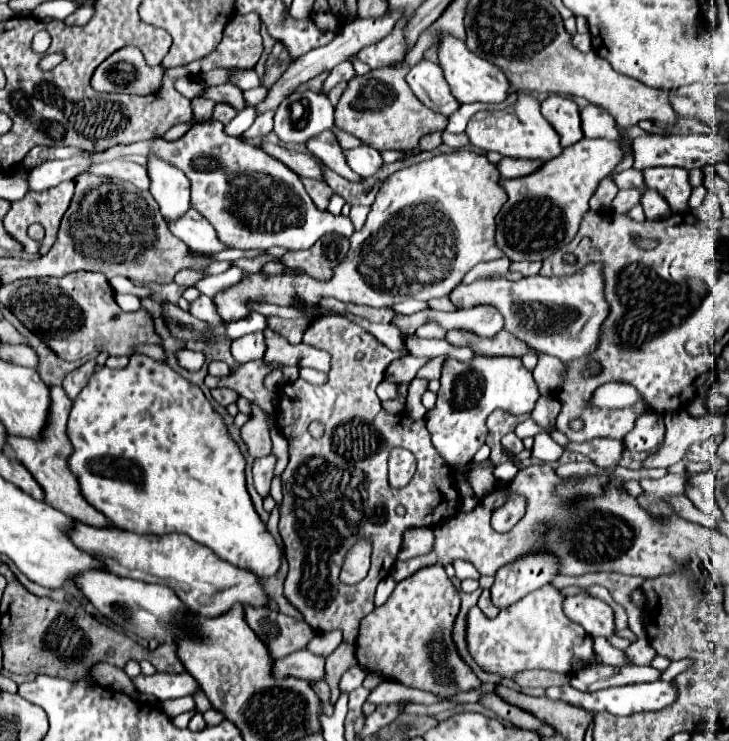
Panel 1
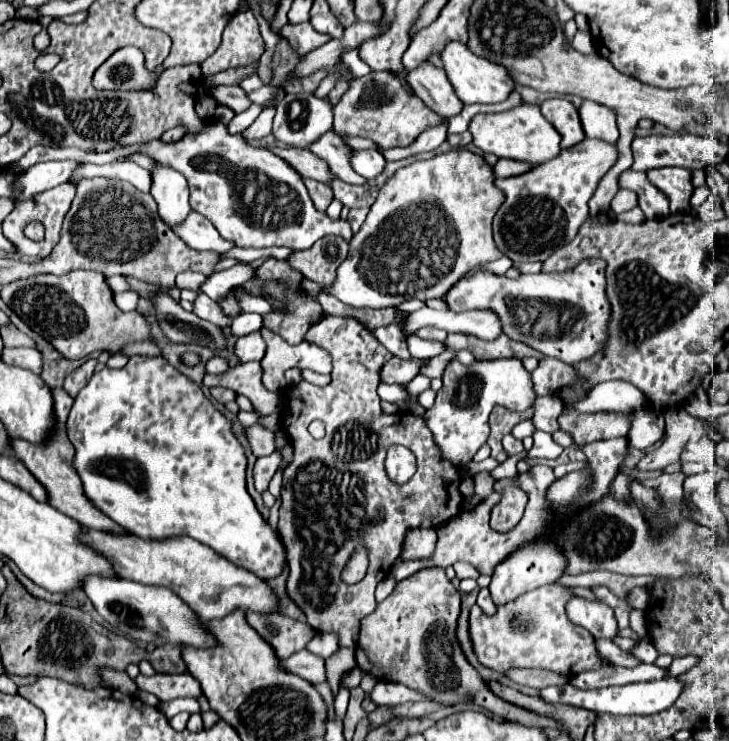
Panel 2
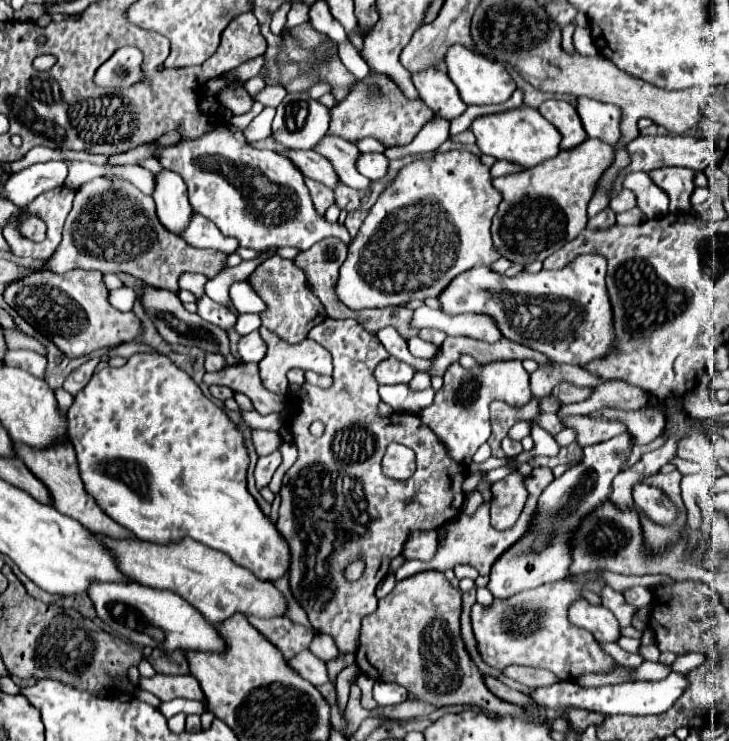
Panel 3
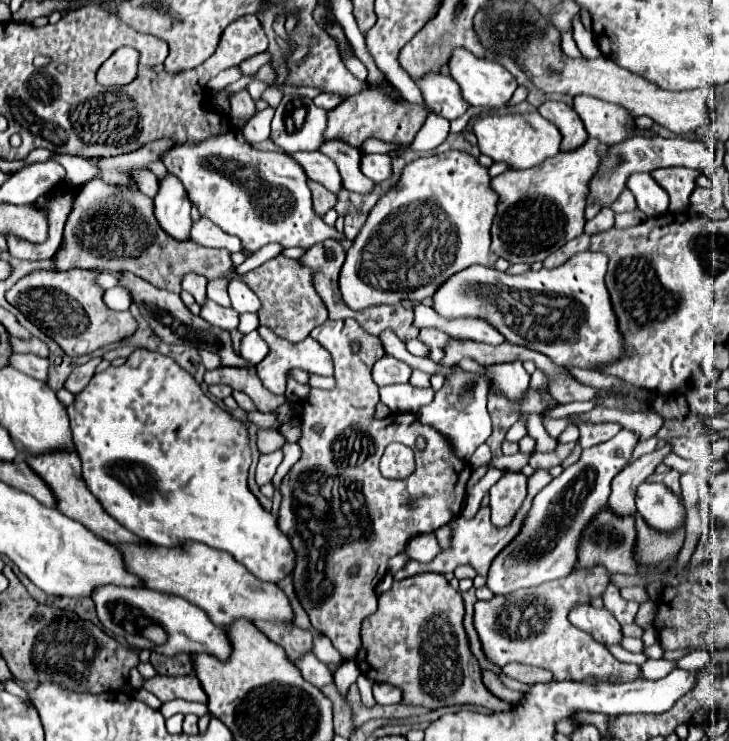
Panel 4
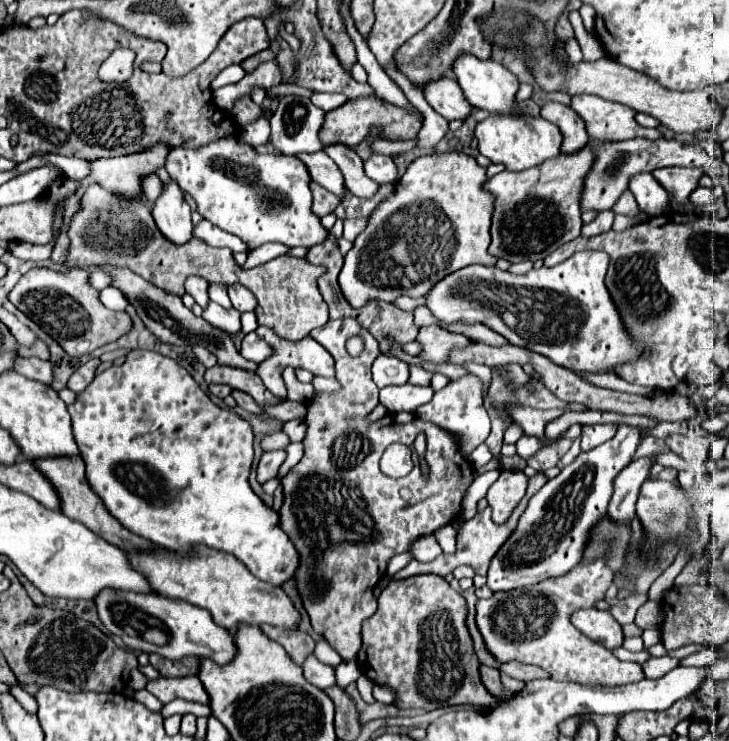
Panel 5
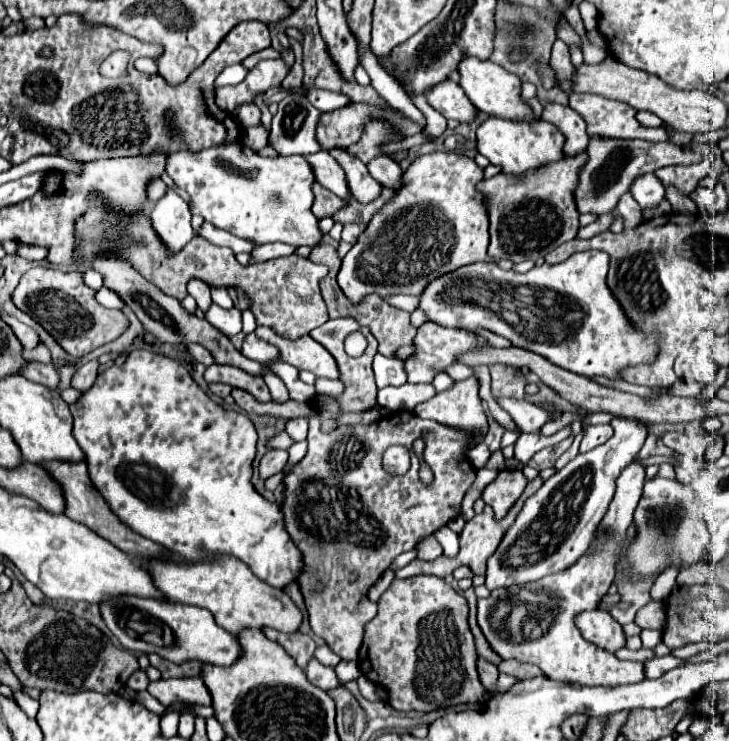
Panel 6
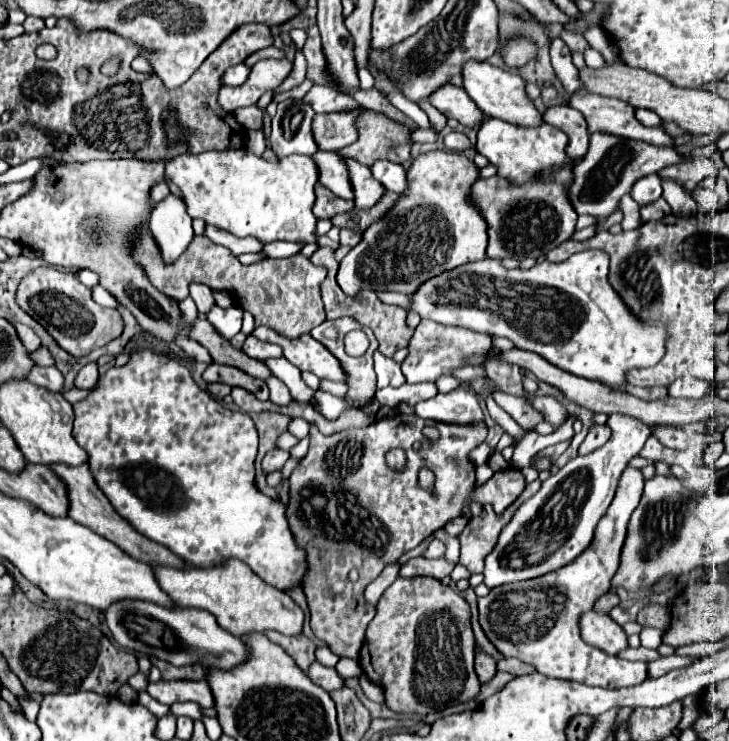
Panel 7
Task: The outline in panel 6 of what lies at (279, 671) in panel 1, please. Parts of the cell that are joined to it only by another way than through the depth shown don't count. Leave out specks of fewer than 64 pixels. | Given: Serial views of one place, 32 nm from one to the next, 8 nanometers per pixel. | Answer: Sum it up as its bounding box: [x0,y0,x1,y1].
[306,658,342,690]

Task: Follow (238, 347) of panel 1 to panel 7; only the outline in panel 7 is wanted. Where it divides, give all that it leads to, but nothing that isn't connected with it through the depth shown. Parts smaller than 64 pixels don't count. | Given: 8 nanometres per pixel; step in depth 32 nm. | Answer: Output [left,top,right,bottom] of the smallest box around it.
[244,334,282,358]

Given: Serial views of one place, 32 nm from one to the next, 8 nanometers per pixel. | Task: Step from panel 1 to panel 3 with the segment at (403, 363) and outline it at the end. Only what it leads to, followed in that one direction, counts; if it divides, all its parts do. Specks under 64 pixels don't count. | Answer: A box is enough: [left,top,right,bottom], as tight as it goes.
[374,356,416,384]

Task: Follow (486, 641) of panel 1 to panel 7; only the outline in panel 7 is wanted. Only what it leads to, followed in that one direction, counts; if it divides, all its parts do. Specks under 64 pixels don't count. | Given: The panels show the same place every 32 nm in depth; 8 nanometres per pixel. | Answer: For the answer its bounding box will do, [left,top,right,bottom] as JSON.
[478,468,648,690]

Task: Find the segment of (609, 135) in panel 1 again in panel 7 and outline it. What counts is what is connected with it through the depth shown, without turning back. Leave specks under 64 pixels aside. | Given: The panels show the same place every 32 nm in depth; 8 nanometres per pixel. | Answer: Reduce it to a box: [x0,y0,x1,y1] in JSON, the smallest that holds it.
[570,94,674,146]

